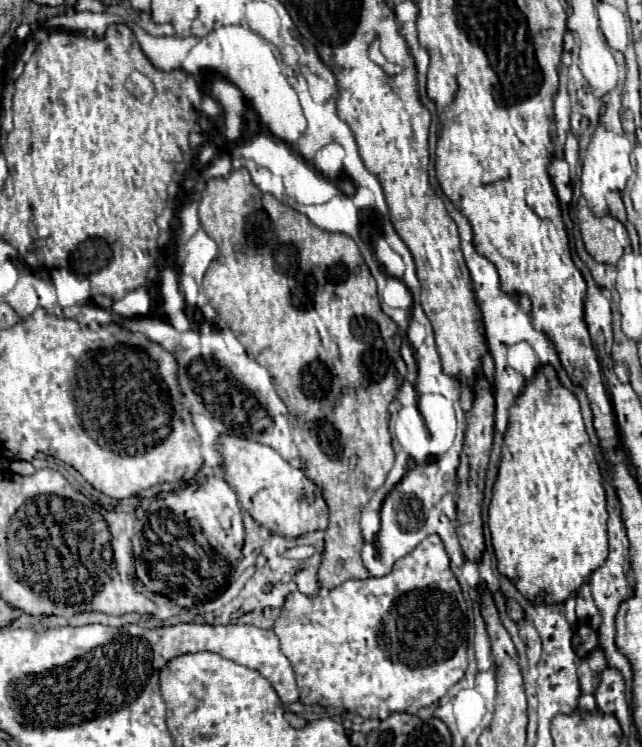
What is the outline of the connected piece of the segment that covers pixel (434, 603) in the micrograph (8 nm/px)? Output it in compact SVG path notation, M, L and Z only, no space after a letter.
M431 535L427 539L423 539L423 543L419 543L419 547L415 547L415 551L411 551L407 557L399 559L395 569L385 575L385 577L369 577L365 581L347 581L335 589L331 589L329 593L323 595L303 595L303 593L291 593L295 597L287 597L285 605L281 609L281 615L277 617L273 631L281 641L281 651L283 655L291 661L295 677L297 677L297 685L299 685L299 701L303 705L323 705L323 707L343 707L355 715L361 717L369 717L369 719L387 719L387 715L395 713L395 711L403 711L403 713L417 713L421 707L429 707L433 703L437 703L447 691L449 687L453 687L459 679L463 679L465 669L467 669L467 605L465 599L461 595L461 587L455 579L455 575L449 569L449 557L445 553L443 541L437 535Z

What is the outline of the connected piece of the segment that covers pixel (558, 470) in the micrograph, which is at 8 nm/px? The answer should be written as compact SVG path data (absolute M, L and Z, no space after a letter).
M543 365L535 371L533 379L525 383L521 393L515 397L513 407L509 411L509 427L503 435L503 447L501 447L501 461L499 461L499 471L497 479L493 485L493 499L489 505L489 531L491 531L491 541L497 557L497 569L501 575L509 577L513 585L531 601L545 601L545 603L563 603L573 591L585 583L585 579L595 571L595 567L601 567L607 559L607 501L605 501L605 489L599 473L599 465L595 459L595 453L591 449L589 435L585 431L585 423L579 411L579 401L577 397L565 389L551 365Z

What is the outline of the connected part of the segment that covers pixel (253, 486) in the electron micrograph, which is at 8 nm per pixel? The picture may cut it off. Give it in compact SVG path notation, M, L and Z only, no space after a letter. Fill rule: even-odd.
M223 435L223 455L225 465L223 473L231 485L237 489L241 507L271 533L277 533L285 539L297 539L311 531L325 531L329 523L329 509L323 499L323 493L301 469L291 467L277 451L267 445L251 443L243 437Z

